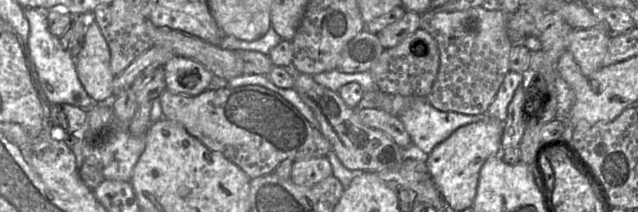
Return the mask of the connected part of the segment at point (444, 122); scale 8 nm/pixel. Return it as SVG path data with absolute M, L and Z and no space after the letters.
M413 97L410 99L410 105L398 118L404 124L411 140L412 147L417 155L427 156L439 143L448 138L458 128L478 122L487 114L471 115L454 111L440 111L432 106L426 97Z

